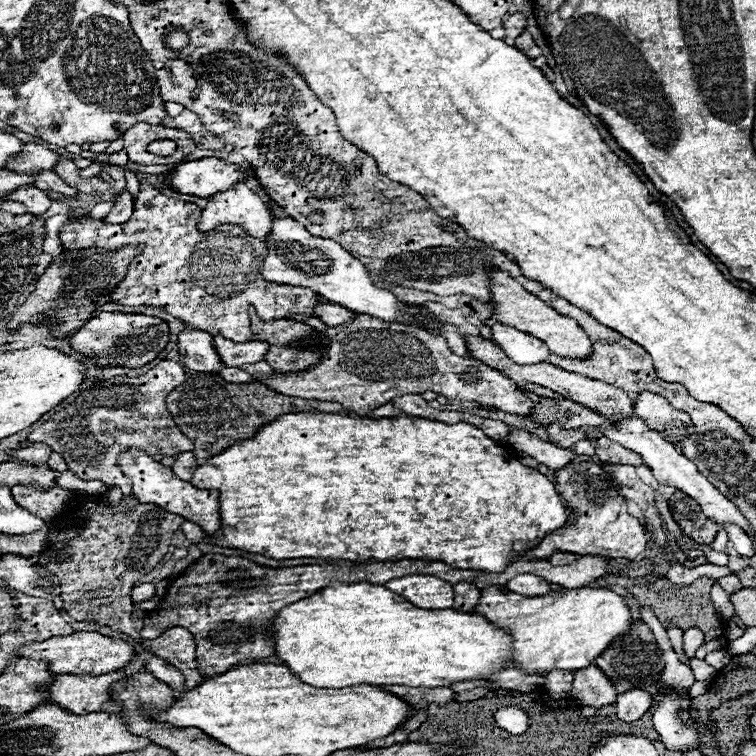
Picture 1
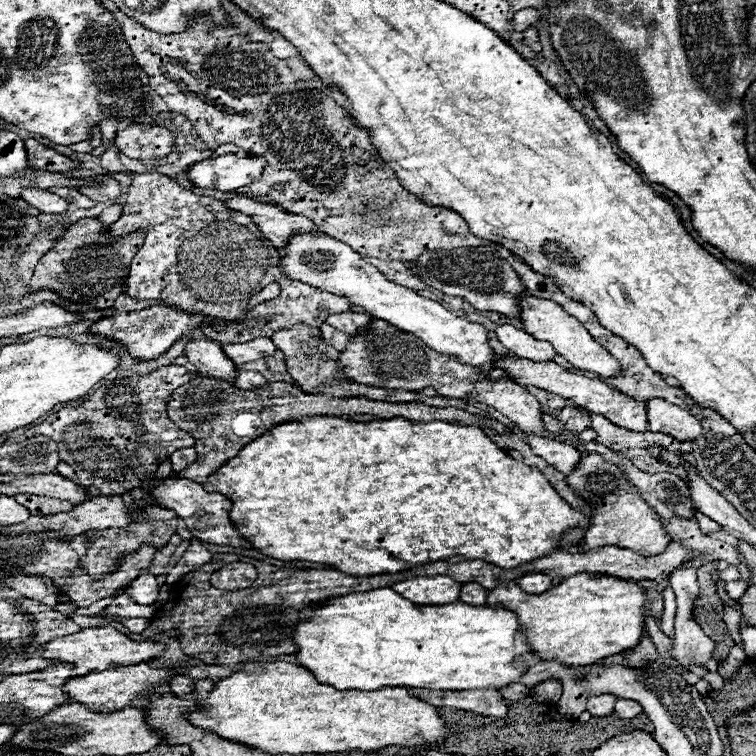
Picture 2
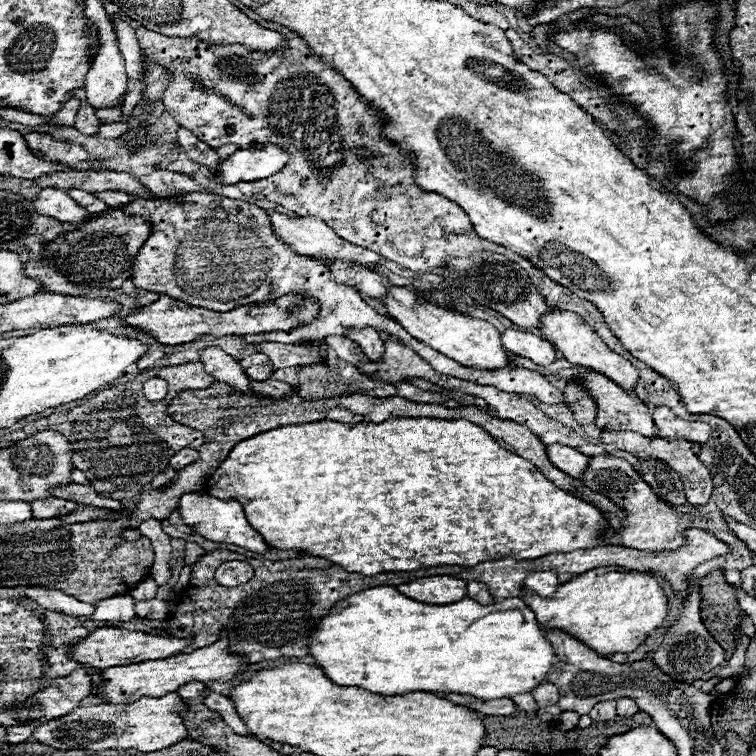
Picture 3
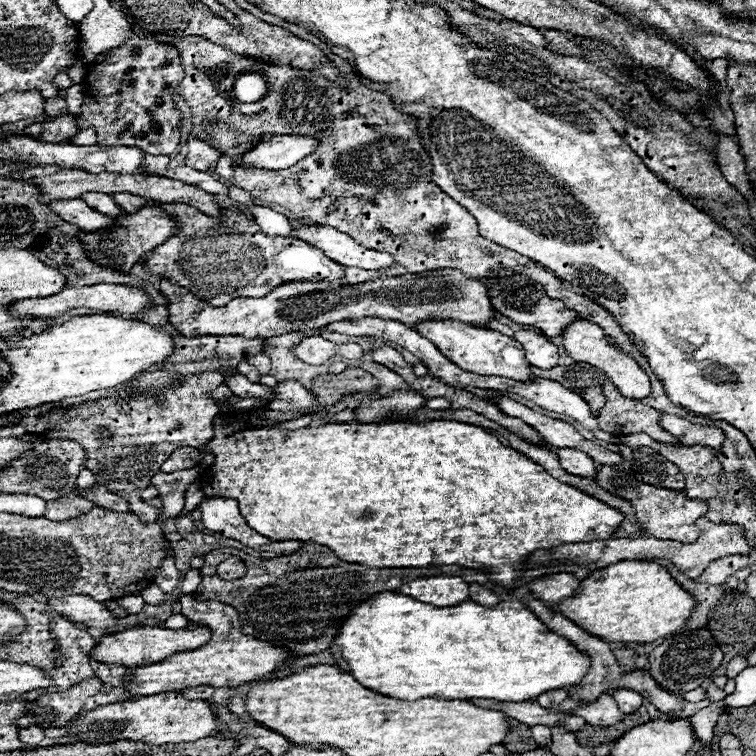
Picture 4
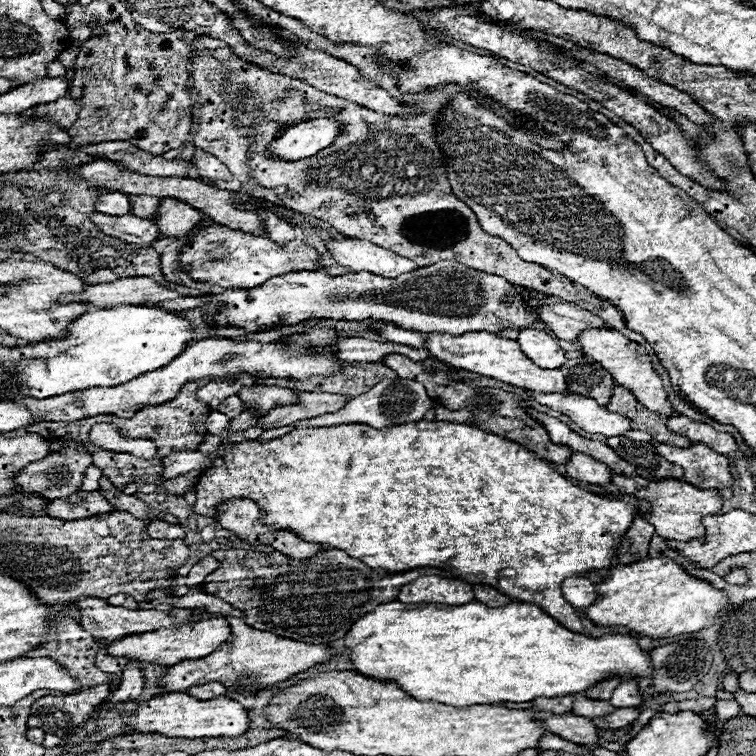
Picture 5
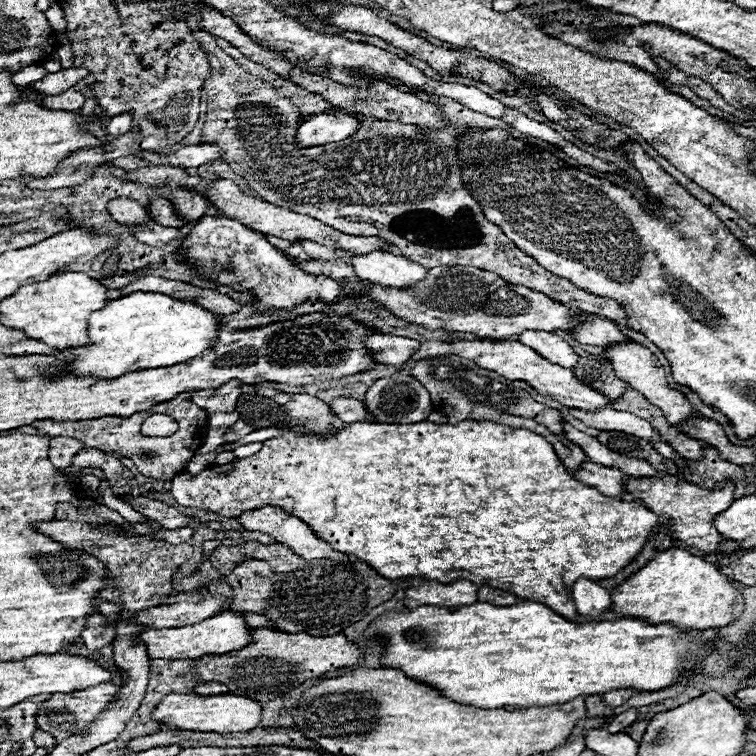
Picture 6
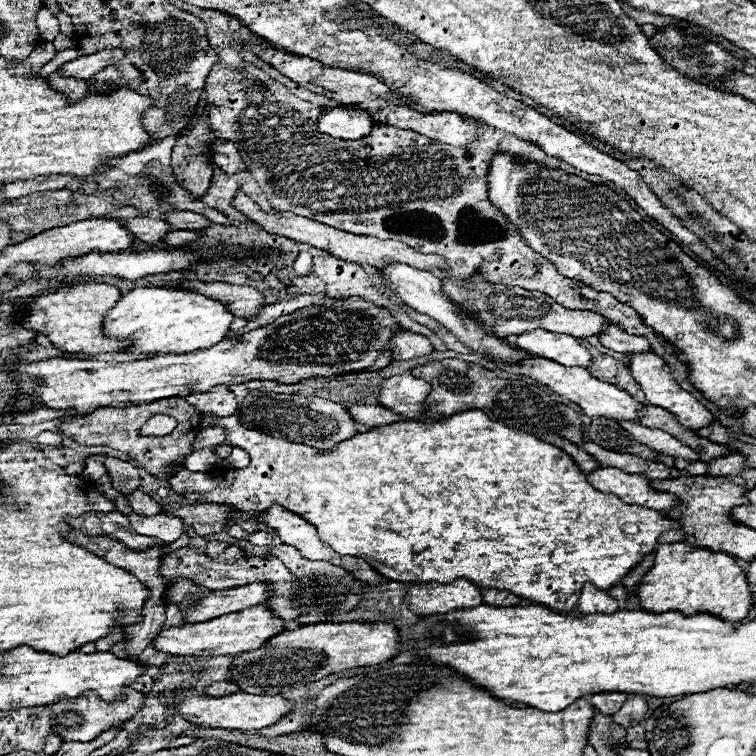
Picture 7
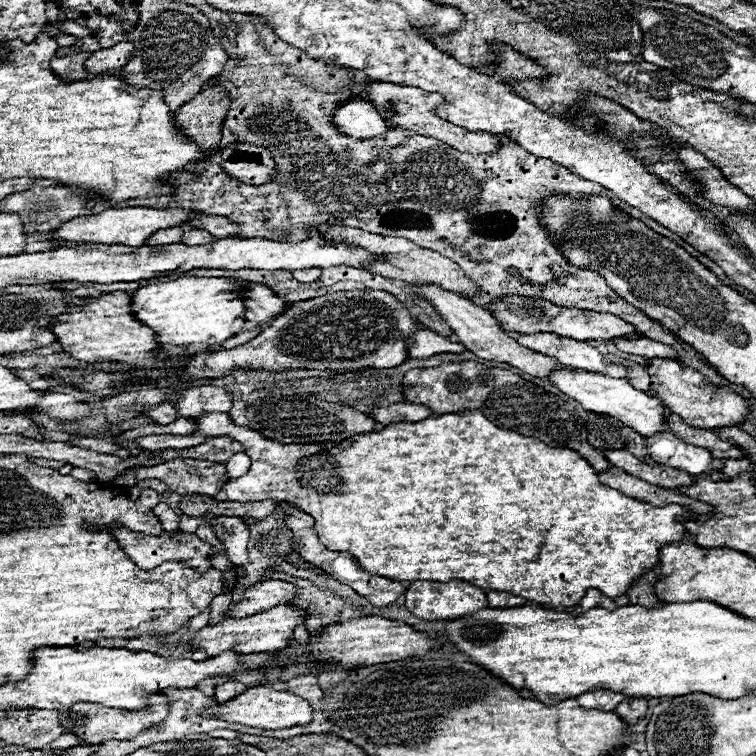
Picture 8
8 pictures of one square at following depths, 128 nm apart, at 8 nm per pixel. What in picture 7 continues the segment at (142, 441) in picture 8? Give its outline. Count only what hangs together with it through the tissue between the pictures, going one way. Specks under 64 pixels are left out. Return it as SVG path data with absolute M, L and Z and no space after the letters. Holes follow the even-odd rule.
M206 428L200 430L196 440L192 442L192 450L202 450L202 448L210 448L210 446L218 446L224 444L224 428Z

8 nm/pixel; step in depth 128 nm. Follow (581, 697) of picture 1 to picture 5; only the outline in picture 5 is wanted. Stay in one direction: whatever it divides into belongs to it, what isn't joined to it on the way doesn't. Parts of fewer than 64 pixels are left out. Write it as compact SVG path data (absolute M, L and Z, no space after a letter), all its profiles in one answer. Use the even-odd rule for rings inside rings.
M618 708L618 710L616 710L614 714L610 714L610 716L594 718L594 724L596 724L598 728L616 730L616 728L630 726L634 720L638 720L638 714L640 714L638 708Z

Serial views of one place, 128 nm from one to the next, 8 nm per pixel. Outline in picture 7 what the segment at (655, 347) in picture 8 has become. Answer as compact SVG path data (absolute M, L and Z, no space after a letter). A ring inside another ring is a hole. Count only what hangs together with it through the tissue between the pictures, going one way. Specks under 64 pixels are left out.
M608 326L604 328L604 332L600 334L600 344L620 352L620 354L642 354L642 352L650 352L650 342L644 336L632 336L624 330L620 330L618 326Z

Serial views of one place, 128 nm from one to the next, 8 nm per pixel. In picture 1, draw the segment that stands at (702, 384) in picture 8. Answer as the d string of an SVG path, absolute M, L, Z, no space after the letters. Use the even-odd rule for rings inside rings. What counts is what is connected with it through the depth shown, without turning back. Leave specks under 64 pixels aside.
M504 270L492 272L492 308L494 308L496 320L508 326L514 326L522 332L528 332L536 336L538 340L546 342L552 354L558 354L562 358L578 358L578 360L588 360L592 356L592 340L576 324L576 320L556 312L546 302L542 302L538 296L532 296L528 290L524 290L524 286L520 286Z

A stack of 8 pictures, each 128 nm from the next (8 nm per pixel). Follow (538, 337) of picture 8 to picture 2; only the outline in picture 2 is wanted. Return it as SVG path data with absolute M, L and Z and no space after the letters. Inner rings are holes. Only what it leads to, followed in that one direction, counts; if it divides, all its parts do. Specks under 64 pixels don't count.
M502 324L494 332L496 332L498 340L518 358L526 358L532 362L550 362L556 356L552 344L536 340L534 336L530 336L528 332L520 330L512 324Z

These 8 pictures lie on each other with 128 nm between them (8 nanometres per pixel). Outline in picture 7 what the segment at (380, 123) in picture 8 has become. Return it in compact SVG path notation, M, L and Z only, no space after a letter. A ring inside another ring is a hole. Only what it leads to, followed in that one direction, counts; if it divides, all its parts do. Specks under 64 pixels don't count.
M356 106L330 108L318 120L320 132L340 140L358 140L362 136L368 136L374 126L376 120L370 116L370 112Z

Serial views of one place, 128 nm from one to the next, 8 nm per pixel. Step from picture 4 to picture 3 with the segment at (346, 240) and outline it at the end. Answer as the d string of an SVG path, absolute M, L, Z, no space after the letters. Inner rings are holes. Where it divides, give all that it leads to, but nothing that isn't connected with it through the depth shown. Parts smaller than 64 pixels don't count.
M268 212L268 216L270 216L270 222L272 222L276 236L280 236L280 240L288 240L288 244L292 244L292 248L296 248L296 252L304 252L308 256L316 256L322 260L344 260L344 262L356 262L356 264L364 264L364 266L372 266L372 264L378 264L384 260L380 254L376 254L372 250L364 250L360 246L346 242L326 222L322 222L314 216L288 218L288 216L278 214L278 212Z

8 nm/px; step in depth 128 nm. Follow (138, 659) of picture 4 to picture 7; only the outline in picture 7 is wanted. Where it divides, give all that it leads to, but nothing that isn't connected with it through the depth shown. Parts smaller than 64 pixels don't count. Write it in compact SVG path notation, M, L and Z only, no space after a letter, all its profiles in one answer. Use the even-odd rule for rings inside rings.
M256 606L256 608L246 608L242 612L218 616L206 622L162 630L154 638L154 648L178 656L224 656L224 654L238 656L240 652L258 650L264 642L268 642L272 636L280 634L282 630L284 630L284 620L276 616L276 612L268 610L266 606Z

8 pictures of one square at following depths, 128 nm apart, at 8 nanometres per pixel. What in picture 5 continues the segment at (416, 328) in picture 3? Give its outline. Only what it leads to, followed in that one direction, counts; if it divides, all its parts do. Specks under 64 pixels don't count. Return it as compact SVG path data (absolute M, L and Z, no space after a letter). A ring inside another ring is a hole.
M430 332L426 344L428 344L428 352L432 356L438 356L440 360L452 364L454 368L464 368L464 370L470 370L470 372L476 372L476 374L482 374L482 376L490 376L490 378L508 382L512 386L528 388L532 392L574 394L574 392L568 390L564 374L562 374L560 368L546 370L546 368L536 366L520 350L520 344L516 344L516 340L510 340L510 338L504 338L504 336L496 336L496 334L488 334L488 332L468 332L468 334L460 334L460 336Z

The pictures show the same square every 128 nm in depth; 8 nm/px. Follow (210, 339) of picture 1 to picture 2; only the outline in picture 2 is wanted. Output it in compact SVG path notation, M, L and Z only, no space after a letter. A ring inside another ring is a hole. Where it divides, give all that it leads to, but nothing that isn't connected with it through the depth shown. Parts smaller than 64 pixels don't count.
M192 340L186 344L186 356L202 376L234 384L234 378L238 374L236 364L224 354L220 344L212 340Z

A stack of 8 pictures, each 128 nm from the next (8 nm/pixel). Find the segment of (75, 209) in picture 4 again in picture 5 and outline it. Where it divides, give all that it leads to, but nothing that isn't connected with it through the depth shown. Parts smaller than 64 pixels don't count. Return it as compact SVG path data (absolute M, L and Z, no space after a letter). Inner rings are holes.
M96 212L92 216L98 230L106 232L108 236L116 236L120 240L140 244L140 246L152 246L160 240L160 230L152 220L144 220L138 216L104 216Z

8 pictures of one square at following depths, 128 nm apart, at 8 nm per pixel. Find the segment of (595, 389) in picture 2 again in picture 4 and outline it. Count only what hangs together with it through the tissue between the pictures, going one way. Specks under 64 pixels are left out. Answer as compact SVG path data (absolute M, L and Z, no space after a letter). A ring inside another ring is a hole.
M606 380L604 382L606 406L600 410L600 428L618 436L646 432L654 440L664 440L666 444L678 444L676 436L670 436L660 426L660 412L642 404L634 398L624 398L618 388Z

